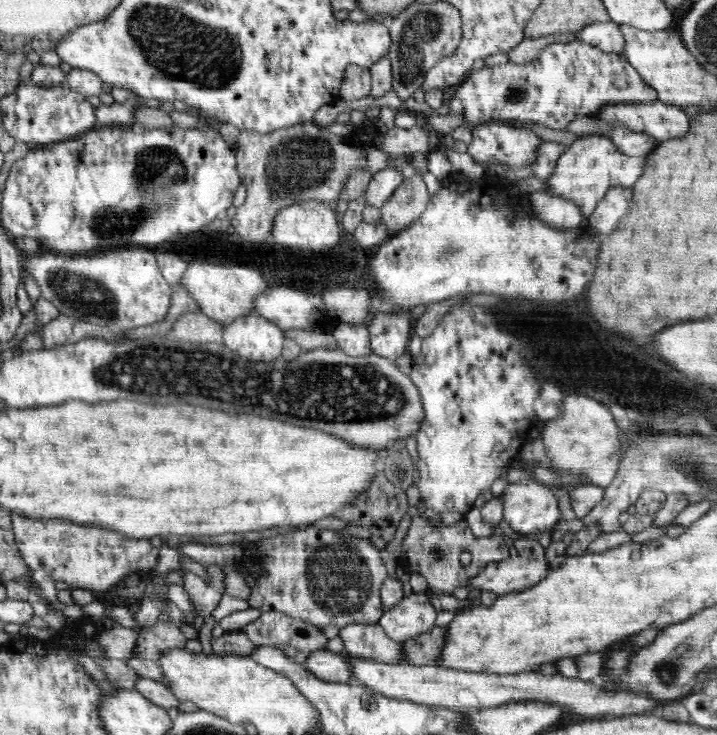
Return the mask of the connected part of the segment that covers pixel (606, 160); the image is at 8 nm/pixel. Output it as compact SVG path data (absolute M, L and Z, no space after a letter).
M590 135L577 140L571 146L567 147L557 160L553 173L547 178L548 187L547 192L555 194L560 198L565 198L573 202L581 212L584 219L592 214L592 210L596 208L597 201L602 200L606 191L612 187L634 187L636 182L641 178L642 174L646 172L646 157L628 156L626 153L619 151L619 146L608 137L598 135Z

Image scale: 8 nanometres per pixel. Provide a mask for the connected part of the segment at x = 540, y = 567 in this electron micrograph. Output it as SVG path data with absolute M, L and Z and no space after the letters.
M515 553L507 560L490 563L474 577L470 577L472 588L511 594L538 584L550 572L550 563L546 558L523 558Z

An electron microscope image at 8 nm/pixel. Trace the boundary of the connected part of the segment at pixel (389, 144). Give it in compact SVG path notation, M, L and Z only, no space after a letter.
M422 122L411 129L402 129L392 125L384 136L384 151L389 153L390 158L397 159L410 152L427 153L430 151L429 131L430 129Z

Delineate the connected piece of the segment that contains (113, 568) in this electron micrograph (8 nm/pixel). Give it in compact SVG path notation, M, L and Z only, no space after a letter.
M11 517L11 530L24 561L55 581L67 582L71 589L108 591L130 574L150 578L159 560L159 550L149 539L131 539L120 532L100 528L80 528L80 524L64 524L64 520L48 522Z

